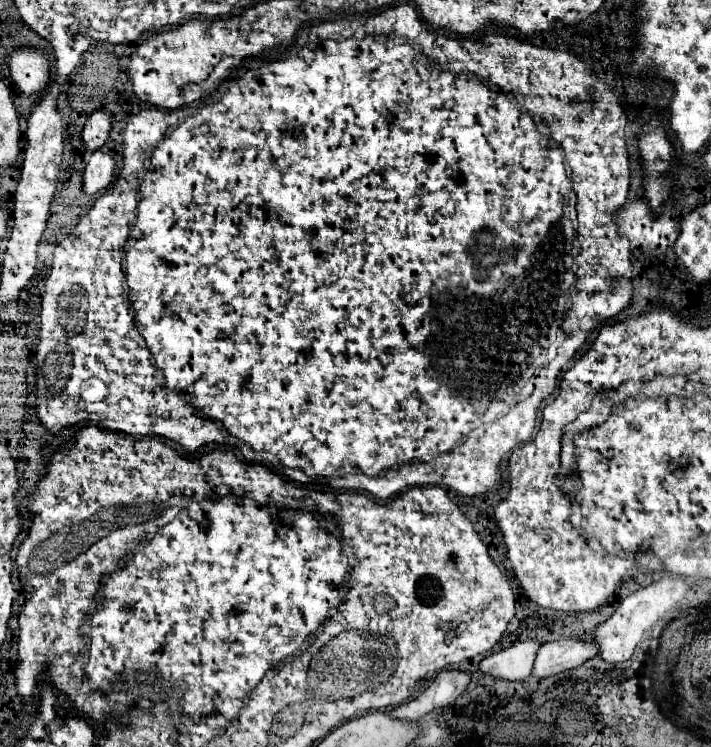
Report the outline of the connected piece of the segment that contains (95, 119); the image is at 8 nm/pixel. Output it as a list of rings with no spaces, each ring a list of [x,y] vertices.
[[[94,112],[82,130],[82,140],[88,150],[98,150],[110,136],[112,130],[112,114],[110,112]]]

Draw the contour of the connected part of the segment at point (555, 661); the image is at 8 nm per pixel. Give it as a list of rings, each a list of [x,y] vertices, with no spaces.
[[[580,640],[546,642],[538,648],[532,676],[536,676],[536,678],[556,676],[564,670],[584,664],[586,660],[594,658],[596,654],[598,654],[598,648],[592,642],[580,642]]]

